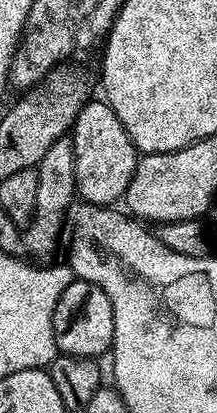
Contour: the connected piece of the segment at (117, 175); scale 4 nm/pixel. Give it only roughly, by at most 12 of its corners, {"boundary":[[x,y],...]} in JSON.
{"boundary":[[108,103],[71,131],[76,193],[99,206],[128,191],[138,151]]}

